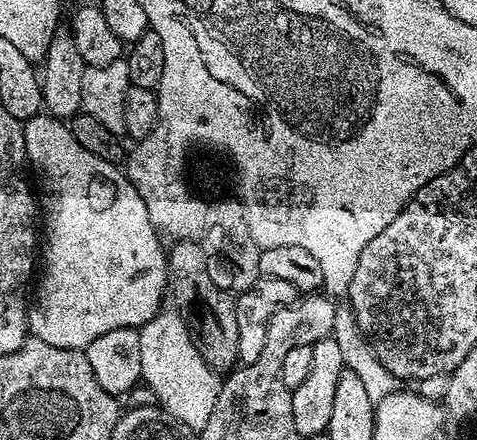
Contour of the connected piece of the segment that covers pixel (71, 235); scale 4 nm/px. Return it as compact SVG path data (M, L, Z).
M41 113L27 120L23 129L26 159L40 170L45 195L42 199L44 272L41 275L39 272L40 288L36 291L36 300L31 300L28 308L29 332L46 341L46 345L79 351L88 347L94 337L110 333L110 329L143 327L162 310L168 290L166 247L154 225L150 225L146 201L138 197L138 189L134 189L127 174L117 164L94 157L90 149L82 149L65 120Z

